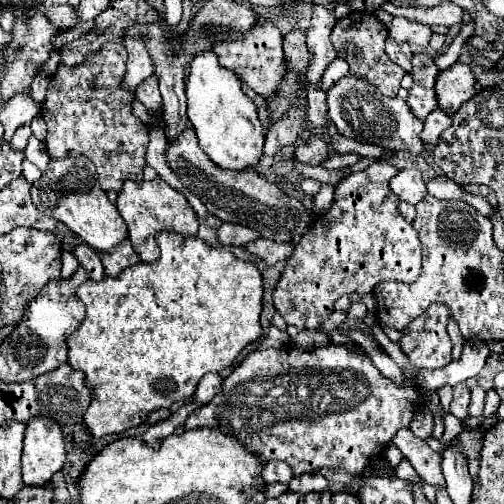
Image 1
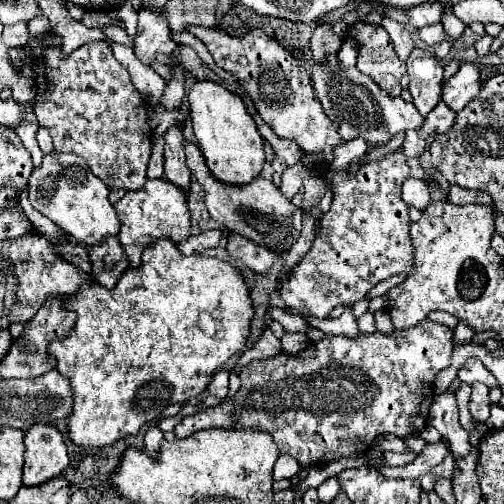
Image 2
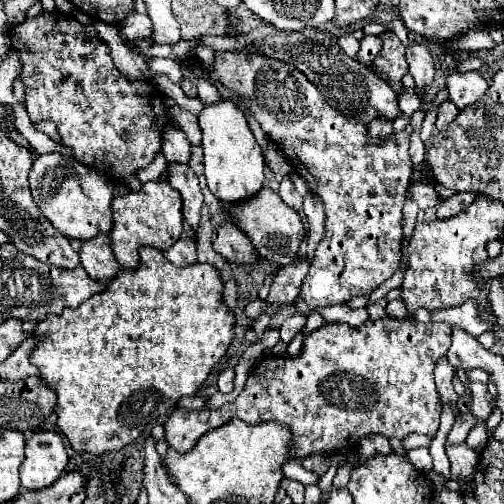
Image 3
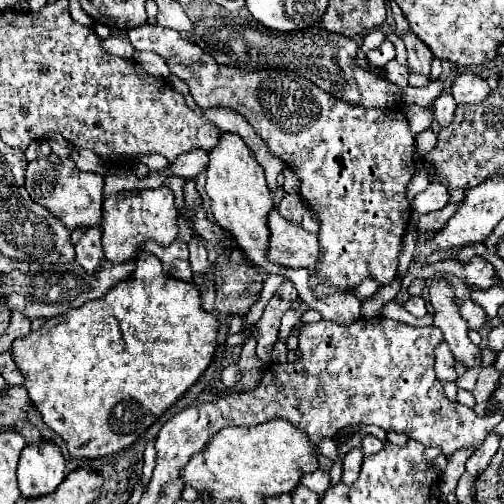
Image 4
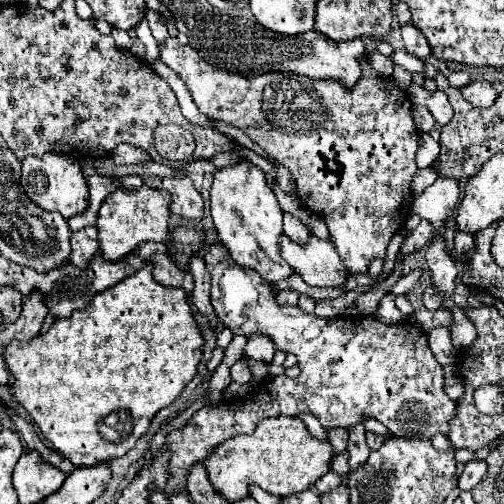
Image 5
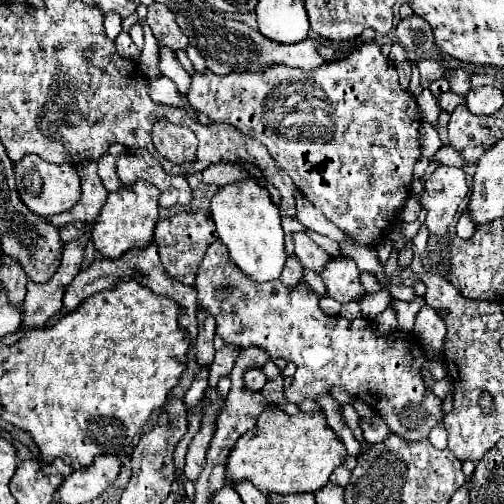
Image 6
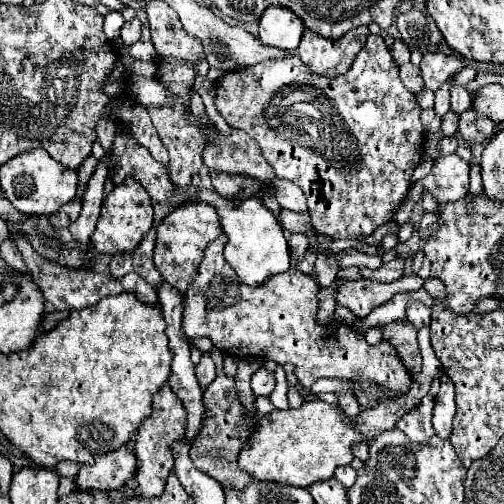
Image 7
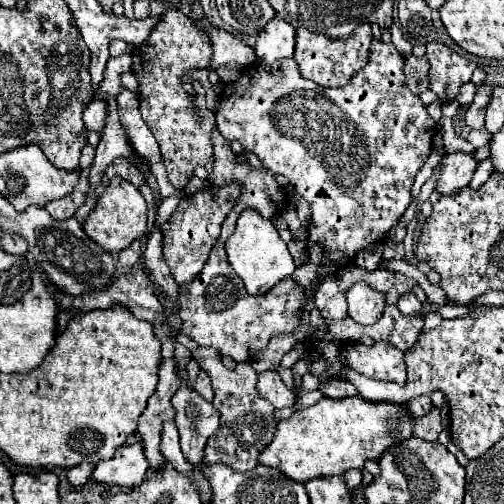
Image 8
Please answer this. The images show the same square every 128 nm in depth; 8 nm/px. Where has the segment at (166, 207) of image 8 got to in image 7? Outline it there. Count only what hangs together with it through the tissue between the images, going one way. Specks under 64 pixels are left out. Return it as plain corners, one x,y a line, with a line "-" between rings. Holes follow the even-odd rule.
150,228
150,232
144,236
144,244
138,244
136,250
132,252
122,252
112,258
110,272
114,278
120,278
128,272
140,274
150,286
158,288
164,280
160,272
156,270
152,262
152,252
154,252
154,240
156,240
156,228

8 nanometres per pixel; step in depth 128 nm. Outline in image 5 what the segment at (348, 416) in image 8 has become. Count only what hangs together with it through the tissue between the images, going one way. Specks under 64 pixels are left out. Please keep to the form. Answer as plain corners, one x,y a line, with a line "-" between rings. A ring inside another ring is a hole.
276,416
258,422
256,432
248,436
234,436
220,444
206,460
210,484
228,500
236,502
248,496
248,486
258,484
274,496
290,496
312,488
318,478
330,472
334,448
328,440
314,438
300,418

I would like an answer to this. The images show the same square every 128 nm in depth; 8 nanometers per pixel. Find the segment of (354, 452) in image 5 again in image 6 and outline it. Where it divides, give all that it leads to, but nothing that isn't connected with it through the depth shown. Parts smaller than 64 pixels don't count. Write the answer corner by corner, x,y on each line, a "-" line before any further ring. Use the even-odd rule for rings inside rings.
346,404
346,406
342,406
342,410
344,410
344,418
346,418
346,426
348,428
352,428
352,432
356,434
356,438
362,442
362,446
364,446
364,450
366,450
366,442
364,442
364,438
362,438
362,430
360,430
360,426
358,426
358,414
356,414
356,410
354,410
354,406
352,404

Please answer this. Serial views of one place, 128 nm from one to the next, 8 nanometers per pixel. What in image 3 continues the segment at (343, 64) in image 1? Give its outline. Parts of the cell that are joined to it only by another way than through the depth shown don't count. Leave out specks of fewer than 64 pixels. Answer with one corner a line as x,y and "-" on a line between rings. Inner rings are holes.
364,36
362,42
360,42
360,52
358,52
358,60
368,64
372,60
378,58
382,50
382,40
378,36

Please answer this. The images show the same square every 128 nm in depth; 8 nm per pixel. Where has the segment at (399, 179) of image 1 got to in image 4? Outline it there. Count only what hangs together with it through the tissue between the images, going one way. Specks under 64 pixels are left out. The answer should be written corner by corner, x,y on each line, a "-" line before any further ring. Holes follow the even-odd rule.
432,182
424,192
420,192
414,198
414,212
416,214
428,214
444,208
450,202
450,190
442,184

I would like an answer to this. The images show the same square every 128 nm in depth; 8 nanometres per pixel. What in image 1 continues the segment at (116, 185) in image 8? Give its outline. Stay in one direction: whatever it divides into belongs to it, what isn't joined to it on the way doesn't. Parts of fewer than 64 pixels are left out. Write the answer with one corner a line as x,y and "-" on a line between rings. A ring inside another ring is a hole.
154,178
150,182
126,180
118,194
116,208
128,226
128,240
132,242
134,252
146,264
152,264
160,256
160,250
156,244
158,232
170,230
170,232
178,232
182,236
196,236
196,232
198,232
198,216
192,210
192,206
188,204
188,200
184,198
184,194
170,188
160,178

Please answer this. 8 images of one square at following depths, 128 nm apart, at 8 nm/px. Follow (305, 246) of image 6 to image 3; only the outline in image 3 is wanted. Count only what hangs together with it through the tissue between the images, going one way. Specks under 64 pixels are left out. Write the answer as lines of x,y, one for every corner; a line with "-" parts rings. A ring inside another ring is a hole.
286,176
286,178
282,180
278,194
280,194
280,198
282,198
292,210
296,210
296,212
302,210
302,196
298,196
298,192
294,190
294,184
292,184
290,176

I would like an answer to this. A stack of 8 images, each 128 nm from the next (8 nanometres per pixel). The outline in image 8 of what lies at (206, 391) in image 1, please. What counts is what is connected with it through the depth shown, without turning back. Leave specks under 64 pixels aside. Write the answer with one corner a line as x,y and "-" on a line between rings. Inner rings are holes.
262,372
258,374
258,394
266,398
276,408
292,406
296,400
296,394
280,380
278,372

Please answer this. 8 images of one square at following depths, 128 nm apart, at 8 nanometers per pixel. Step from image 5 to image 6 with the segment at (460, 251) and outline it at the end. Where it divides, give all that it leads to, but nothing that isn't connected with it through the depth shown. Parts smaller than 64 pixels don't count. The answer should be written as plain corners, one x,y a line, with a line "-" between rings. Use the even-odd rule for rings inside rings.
468,208
464,210
464,214
458,218
458,224
456,224
456,228
458,228
458,236
460,238
470,238
472,234
474,234
474,222
472,222
472,218
470,218
470,212
468,212

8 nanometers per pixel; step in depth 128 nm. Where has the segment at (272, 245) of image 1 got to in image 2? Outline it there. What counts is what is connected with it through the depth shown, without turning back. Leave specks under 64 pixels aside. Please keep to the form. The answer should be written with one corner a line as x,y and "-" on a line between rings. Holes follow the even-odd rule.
230,232
228,236
228,244
226,244
226,250
232,258
238,258
242,260
250,270
254,272
266,272
278,258
276,252
268,252
266,248
258,246
256,242
236,234
236,232

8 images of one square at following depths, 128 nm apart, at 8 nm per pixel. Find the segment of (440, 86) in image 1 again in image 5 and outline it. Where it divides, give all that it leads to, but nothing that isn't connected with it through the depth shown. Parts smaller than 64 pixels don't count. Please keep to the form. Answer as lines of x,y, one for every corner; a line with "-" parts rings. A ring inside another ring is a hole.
472,82
466,88
462,88
462,96
472,106
478,106
478,108
490,108
494,104
494,100
498,98
498,94
490,82

